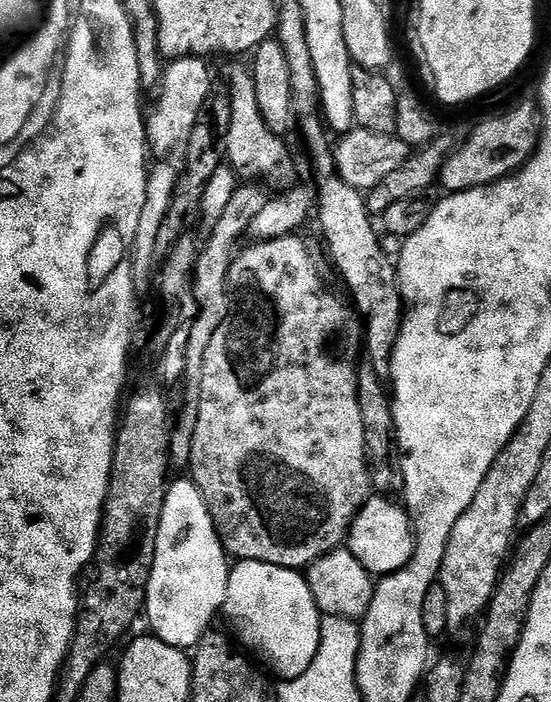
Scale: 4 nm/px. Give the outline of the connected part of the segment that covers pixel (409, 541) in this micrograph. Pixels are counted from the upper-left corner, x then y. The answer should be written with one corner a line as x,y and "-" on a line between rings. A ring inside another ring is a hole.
379,494
369,496
362,510
354,518
352,529
348,532
346,547
362,562
373,577
388,576
391,572
402,570
410,562
416,549
416,537
412,531
412,518
399,503

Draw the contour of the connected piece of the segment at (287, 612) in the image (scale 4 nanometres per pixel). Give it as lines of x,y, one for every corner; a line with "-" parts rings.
236,560
228,573
222,616
232,627
231,635
273,677
293,680
310,670
310,662
314,662
320,645
322,613
314,602
307,579
297,569
257,560

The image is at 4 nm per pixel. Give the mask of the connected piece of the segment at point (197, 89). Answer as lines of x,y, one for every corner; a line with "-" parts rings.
188,56
173,60
165,67
158,88
160,96
156,108
150,108
145,117
148,145
153,155
166,158
170,152
181,151
187,145
197,113
204,108
214,88
207,64
201,57

